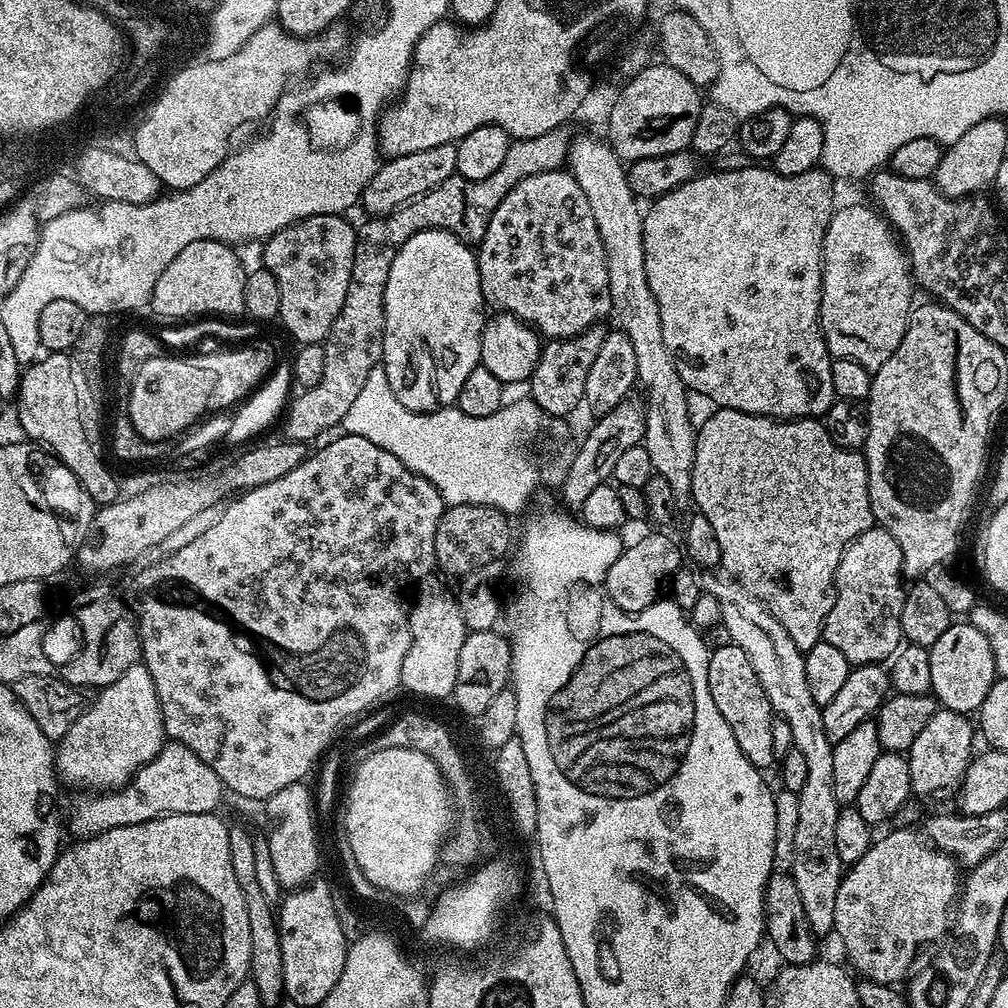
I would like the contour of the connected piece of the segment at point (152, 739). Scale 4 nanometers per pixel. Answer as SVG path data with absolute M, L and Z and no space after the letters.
M138 662L118 678L118 682L108 684L95 693L96 701L85 707L74 726L66 730L66 734L54 748L56 775L76 790L91 790L93 793L111 792L123 788L146 762L153 760L164 748L164 719L158 702L158 694L154 690L154 678L150 678L150 670L143 662Z

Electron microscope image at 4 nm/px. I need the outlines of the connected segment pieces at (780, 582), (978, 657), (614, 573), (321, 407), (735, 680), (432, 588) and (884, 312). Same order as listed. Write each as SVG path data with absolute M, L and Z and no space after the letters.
M717 407L713 416L704 420L696 432L696 449L694 450L694 470L692 471L692 491L690 500L696 503L695 511L710 522L714 534L718 537L720 562L723 571L733 580L737 580L754 598L758 598L782 622L782 630L794 638L794 646L802 653L809 652L819 644L824 634L824 623L834 606L836 597L836 571L842 554L849 544L854 543L862 533L873 527L870 490L868 489L868 464L859 451L838 446L828 433L827 427L819 419L774 420L771 416L755 416L739 412L733 408Z
M954 622L948 627L946 634L942 634L942 638L938 638L938 642L934 642L934 646L928 649L928 653L930 654L931 695L935 696L943 707L955 712L972 714L979 710L986 694L990 694L990 686L998 678L994 650L990 650L990 642L986 642L986 634L982 634L982 630L978 630L971 622L964 622L964 624Z
M652 530L649 536L641 538L637 544L629 543L618 559L610 566L604 579L604 588L615 604L623 612L641 612L653 607L660 591L669 587L673 574L682 566L682 548L667 536L667 531Z
M567 127L555 128L550 130L550 134L542 134L538 138L512 140L502 166L498 166L498 170L494 170L490 178L464 180L457 175L451 176L434 190L394 210L388 216L368 218L364 225L359 225L350 290L346 290L346 302L342 302L342 310L338 310L338 318L334 318L334 326L330 326L328 337L322 342L326 356L322 378L318 386L291 397L282 416L285 441L309 442L308 440L331 428L339 429L350 406L357 400L370 370L374 370L374 366L383 361L384 291L396 249L405 244L414 233L431 228L448 231L465 244L475 245L486 234L486 226L490 226L490 218L494 210L498 210L498 202L502 202L502 198L506 198L506 194L510 194L510 190L518 186L518 182L534 174L554 172L565 167L570 143L568 131Z
M731 643L710 652L708 685L714 706L718 706L718 714L726 718L726 726L730 726L734 742L738 742L738 750L742 750L756 768L767 770L772 763L773 767L778 760L774 754L774 733L770 730L774 713L766 698L766 690L762 690L762 682L758 682L758 674L754 674L754 666L750 666L750 658L746 658L738 645Z
M429 574L419 581L415 589L416 601L411 601L408 613L410 650L406 650L406 658L402 658L400 675L403 691L413 692L416 696L429 696L432 700L451 697L458 678L458 654L469 634L456 592L448 589L443 582L439 575Z
M865 204L837 207L830 218L830 226L824 239L820 329L824 331L824 341L828 343L828 351L835 359L858 362L858 366L875 370L882 366L882 362L886 362L886 358L890 358L890 354L894 354L894 350L898 350L898 342L902 342L906 334L908 315L914 307L914 281L910 275L906 253L894 239L894 232L888 221L875 207Z

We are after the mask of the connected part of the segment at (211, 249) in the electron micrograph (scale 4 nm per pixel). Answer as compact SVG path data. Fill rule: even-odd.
M220 240L190 242L186 250L162 270L154 294L150 312L156 316L169 316L169 321L184 322L189 318L236 318L244 312L244 278L246 267L236 257L235 247Z

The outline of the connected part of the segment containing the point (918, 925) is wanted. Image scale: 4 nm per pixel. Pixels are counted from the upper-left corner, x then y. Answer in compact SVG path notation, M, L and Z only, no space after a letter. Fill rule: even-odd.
M896 826L881 840L880 837L873 839L866 854L862 854L862 858L858 858L858 862L845 871L844 879L838 886L834 932L840 935L844 943L844 952L849 960L847 963L853 969L856 967L861 977L889 986L899 985L899 980L903 981L913 971L912 963L916 960L920 944L928 944L949 931L962 887L962 872L956 861L933 848L919 831L912 831L916 830Z

